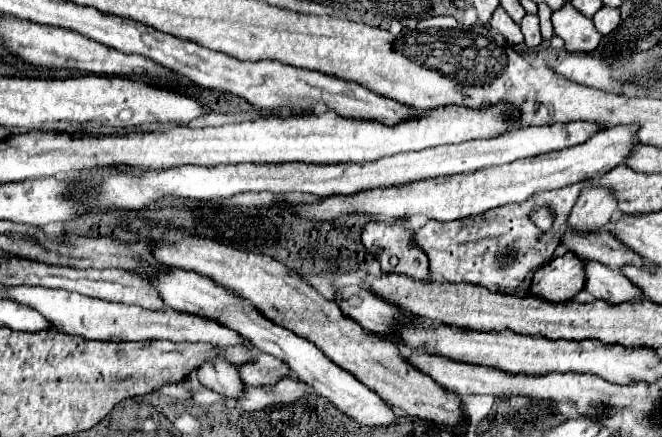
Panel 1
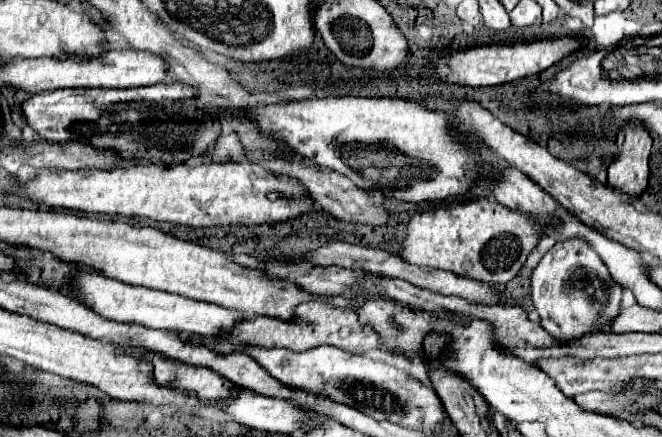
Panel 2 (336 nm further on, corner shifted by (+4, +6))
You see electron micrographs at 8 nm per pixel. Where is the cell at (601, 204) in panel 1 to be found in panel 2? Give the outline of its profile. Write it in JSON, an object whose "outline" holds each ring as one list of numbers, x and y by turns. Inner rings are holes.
{"outline":[[581,238,557,242,541,258,531,274,531,298,539,314,539,324,559,342,571,342,593,332,609,332,609,324,621,310,621,286,611,278,599,254,595,254]]}

